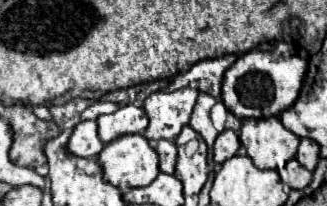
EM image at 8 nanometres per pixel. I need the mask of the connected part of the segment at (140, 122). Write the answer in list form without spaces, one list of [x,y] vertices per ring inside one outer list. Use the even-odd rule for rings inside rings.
[[[134,104],[122,106],[112,114],[104,114],[96,122],[98,122],[98,136],[104,144],[110,144],[126,134],[144,134],[144,130],[148,128],[146,112]]]

